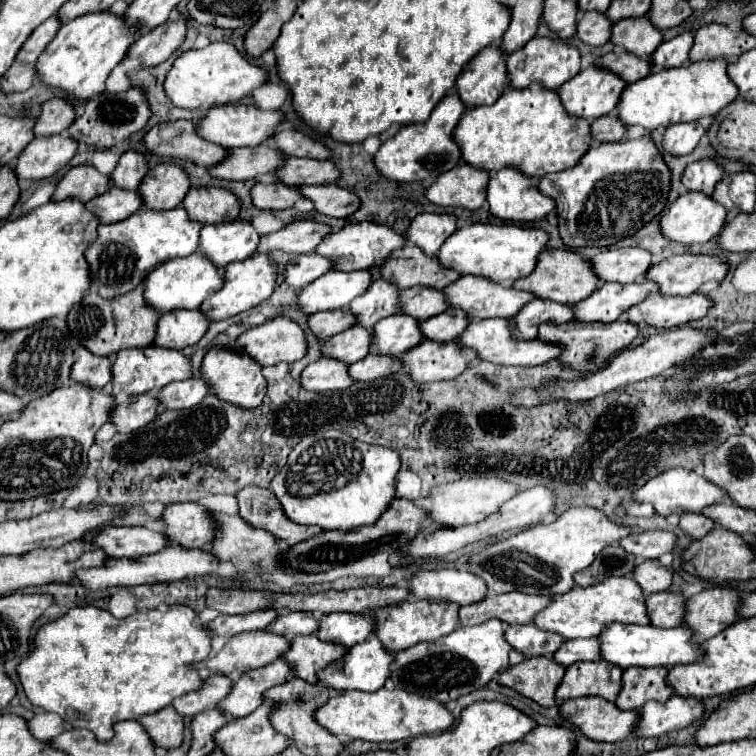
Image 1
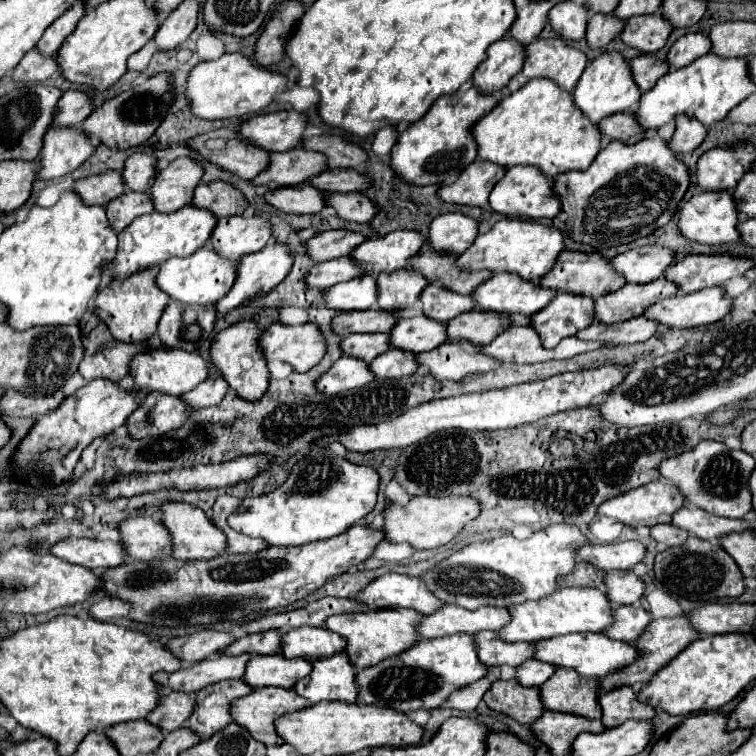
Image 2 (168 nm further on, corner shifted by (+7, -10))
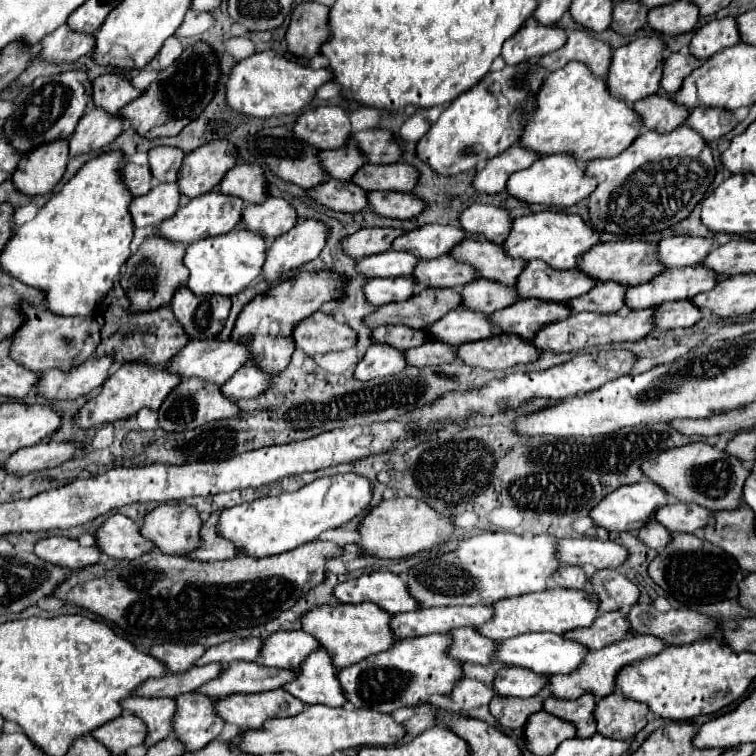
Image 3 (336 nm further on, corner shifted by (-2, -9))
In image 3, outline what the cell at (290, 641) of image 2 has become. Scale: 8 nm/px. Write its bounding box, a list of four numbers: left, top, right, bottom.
[259,630,319,670]

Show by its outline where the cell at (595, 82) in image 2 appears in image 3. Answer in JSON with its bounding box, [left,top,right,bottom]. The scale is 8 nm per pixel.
[607,36,665,102]

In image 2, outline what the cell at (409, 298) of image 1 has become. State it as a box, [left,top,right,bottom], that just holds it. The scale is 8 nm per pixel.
[420,283,474,323]

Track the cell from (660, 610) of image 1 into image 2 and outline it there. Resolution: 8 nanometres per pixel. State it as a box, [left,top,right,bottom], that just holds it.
[606,605,652,643]

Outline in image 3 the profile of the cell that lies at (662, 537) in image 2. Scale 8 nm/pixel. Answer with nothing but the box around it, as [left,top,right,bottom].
[637,520,671,550]

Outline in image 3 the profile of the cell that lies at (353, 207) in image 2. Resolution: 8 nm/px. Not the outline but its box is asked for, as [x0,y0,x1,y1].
[369,192,423,220]

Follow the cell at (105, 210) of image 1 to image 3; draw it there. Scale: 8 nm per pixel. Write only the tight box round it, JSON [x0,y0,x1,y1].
[129,184,181,226]

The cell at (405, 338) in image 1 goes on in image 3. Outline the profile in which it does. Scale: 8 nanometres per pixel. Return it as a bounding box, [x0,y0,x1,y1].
[427,308,499,346]

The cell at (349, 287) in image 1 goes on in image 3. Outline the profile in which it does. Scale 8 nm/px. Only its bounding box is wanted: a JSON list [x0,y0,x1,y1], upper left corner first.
[365,278,417,306]

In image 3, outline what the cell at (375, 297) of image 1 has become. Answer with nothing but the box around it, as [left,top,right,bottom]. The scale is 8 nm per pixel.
[415,254,479,288]

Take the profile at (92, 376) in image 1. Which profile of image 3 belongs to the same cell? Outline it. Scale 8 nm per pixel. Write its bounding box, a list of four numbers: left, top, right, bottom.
[97,280,191,366]

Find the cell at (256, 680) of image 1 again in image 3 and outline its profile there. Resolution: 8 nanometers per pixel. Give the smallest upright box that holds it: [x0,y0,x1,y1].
[173,692,225,752]

